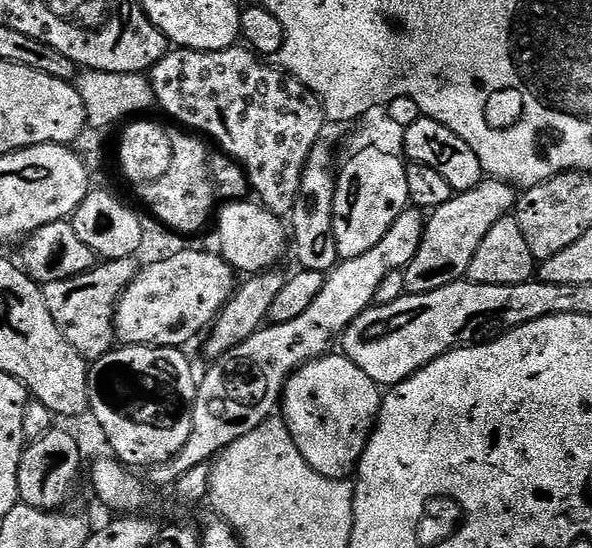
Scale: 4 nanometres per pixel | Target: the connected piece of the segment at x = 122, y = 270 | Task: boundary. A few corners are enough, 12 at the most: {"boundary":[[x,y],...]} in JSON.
{"boundary":[[135,257],[42,286],[61,335],[89,363],[116,348],[115,307]]}

